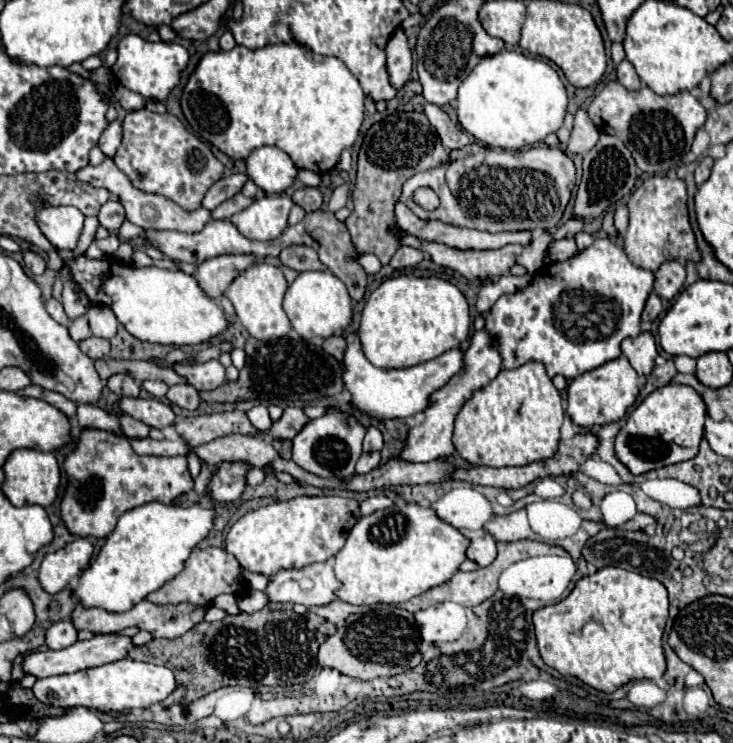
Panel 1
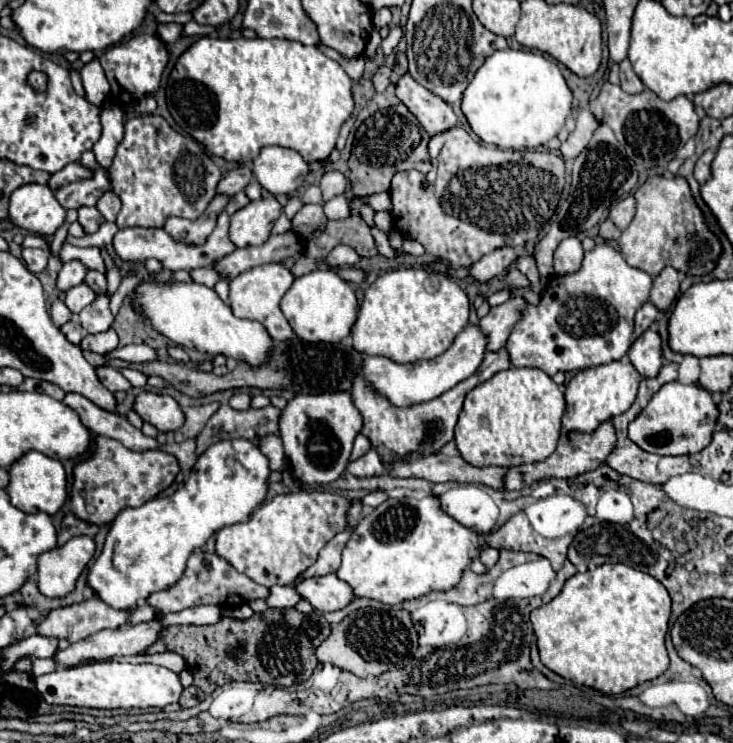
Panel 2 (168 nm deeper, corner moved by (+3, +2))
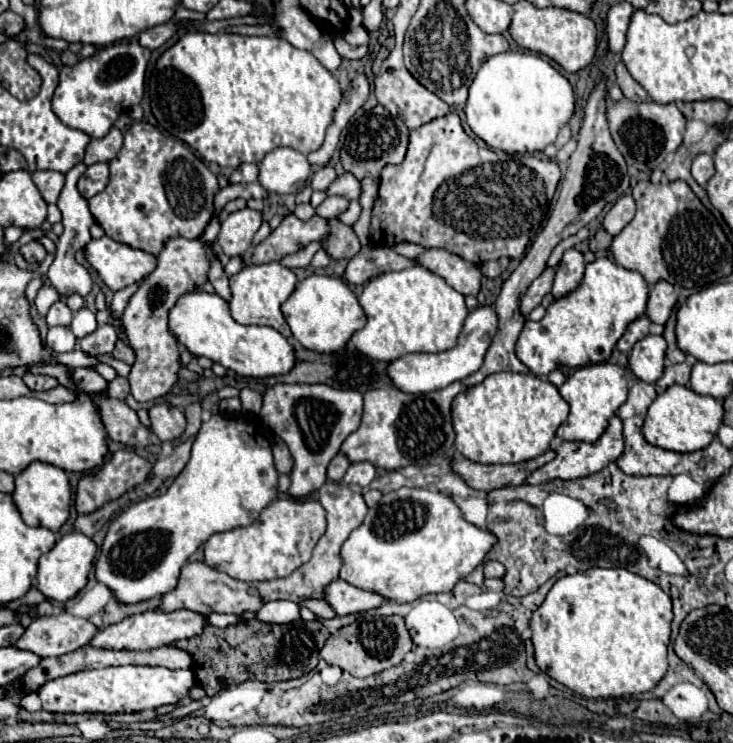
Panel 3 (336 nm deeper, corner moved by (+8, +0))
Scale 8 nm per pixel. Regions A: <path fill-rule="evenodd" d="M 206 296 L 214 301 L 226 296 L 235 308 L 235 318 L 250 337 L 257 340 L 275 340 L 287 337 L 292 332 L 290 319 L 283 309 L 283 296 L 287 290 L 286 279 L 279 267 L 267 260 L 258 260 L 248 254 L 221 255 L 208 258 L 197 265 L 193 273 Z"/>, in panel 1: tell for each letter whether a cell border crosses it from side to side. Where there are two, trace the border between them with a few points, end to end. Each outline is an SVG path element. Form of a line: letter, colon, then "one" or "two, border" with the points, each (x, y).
A: two, border (258, 261), (244, 269), (227, 286), (223, 294)

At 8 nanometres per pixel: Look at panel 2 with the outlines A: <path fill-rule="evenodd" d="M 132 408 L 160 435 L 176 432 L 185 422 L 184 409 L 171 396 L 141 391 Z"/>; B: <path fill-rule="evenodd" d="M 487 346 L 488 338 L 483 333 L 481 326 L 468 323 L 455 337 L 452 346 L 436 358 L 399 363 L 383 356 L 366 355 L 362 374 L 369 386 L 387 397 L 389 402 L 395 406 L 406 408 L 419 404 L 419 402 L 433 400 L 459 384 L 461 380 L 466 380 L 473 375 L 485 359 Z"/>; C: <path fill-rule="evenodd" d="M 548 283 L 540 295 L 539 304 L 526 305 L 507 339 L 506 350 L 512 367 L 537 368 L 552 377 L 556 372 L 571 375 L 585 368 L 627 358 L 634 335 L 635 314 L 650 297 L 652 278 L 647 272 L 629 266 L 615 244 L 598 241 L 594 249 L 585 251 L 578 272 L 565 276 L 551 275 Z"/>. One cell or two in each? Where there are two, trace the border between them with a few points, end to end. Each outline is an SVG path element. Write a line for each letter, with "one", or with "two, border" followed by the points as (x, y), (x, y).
A: one
B: one
C: one

